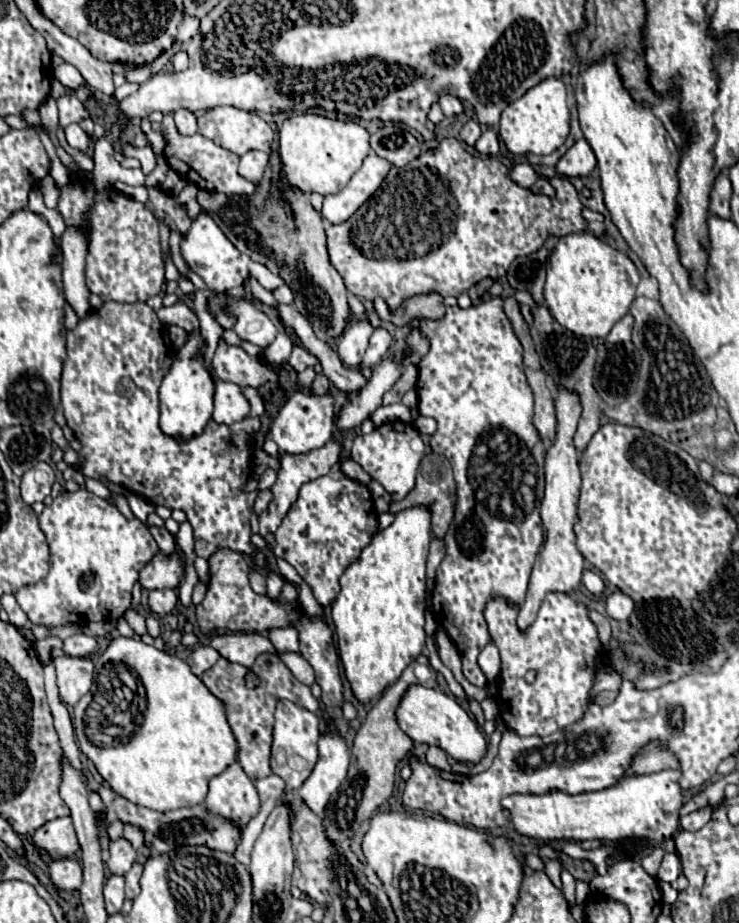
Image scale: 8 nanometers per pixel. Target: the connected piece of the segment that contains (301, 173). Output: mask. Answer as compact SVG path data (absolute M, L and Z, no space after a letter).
M313 113L289 117L279 129L279 157L285 179L303 193L339 193L369 155L369 133L359 123L345 123Z

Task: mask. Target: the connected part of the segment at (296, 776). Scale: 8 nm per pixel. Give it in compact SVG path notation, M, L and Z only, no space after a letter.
M279 701L275 711L273 749L271 749L271 771L285 781L287 791L297 791L303 781L311 775L317 763L317 741L319 741L319 719L315 713L297 707L291 701Z

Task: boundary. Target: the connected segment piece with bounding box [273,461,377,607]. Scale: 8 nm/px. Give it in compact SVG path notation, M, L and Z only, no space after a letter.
M339 461L327 475L301 487L299 499L275 533L277 547L273 547L273 553L291 563L301 579L313 589L315 599L327 607L341 589L339 579L343 571L351 561L359 559L359 553L371 543L375 531L377 515L369 487L349 479Z

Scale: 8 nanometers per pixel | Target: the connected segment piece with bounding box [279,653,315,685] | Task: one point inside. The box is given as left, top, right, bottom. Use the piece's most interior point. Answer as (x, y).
(299, 667)

